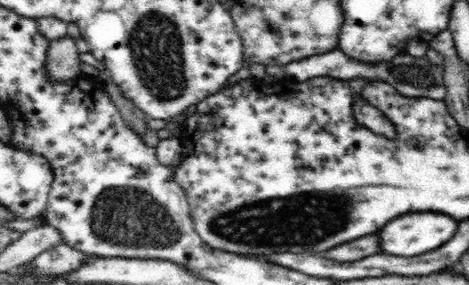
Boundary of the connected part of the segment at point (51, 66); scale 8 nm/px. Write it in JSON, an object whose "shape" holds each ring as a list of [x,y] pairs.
{"shape":[[[71,37],[51,42],[44,71],[50,79],[55,81],[68,81],[68,79],[78,77],[83,63],[78,53],[76,43]]]}

